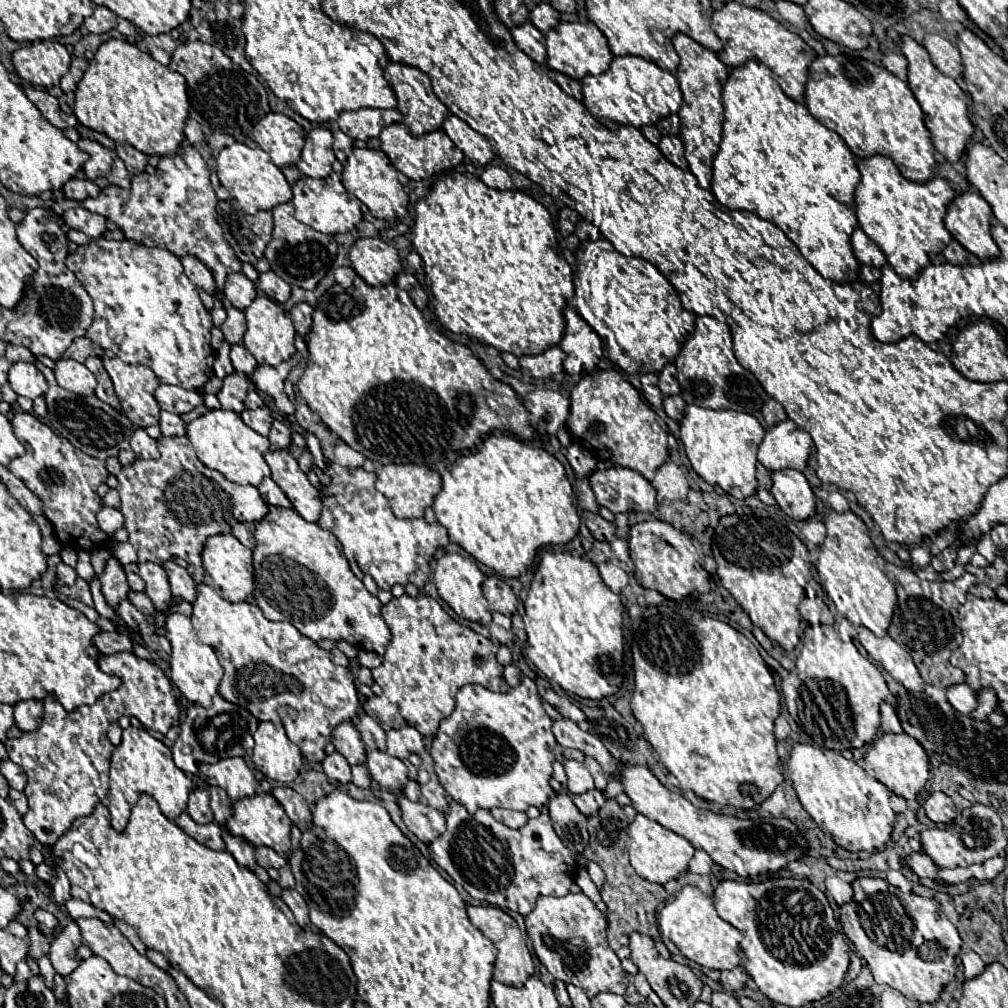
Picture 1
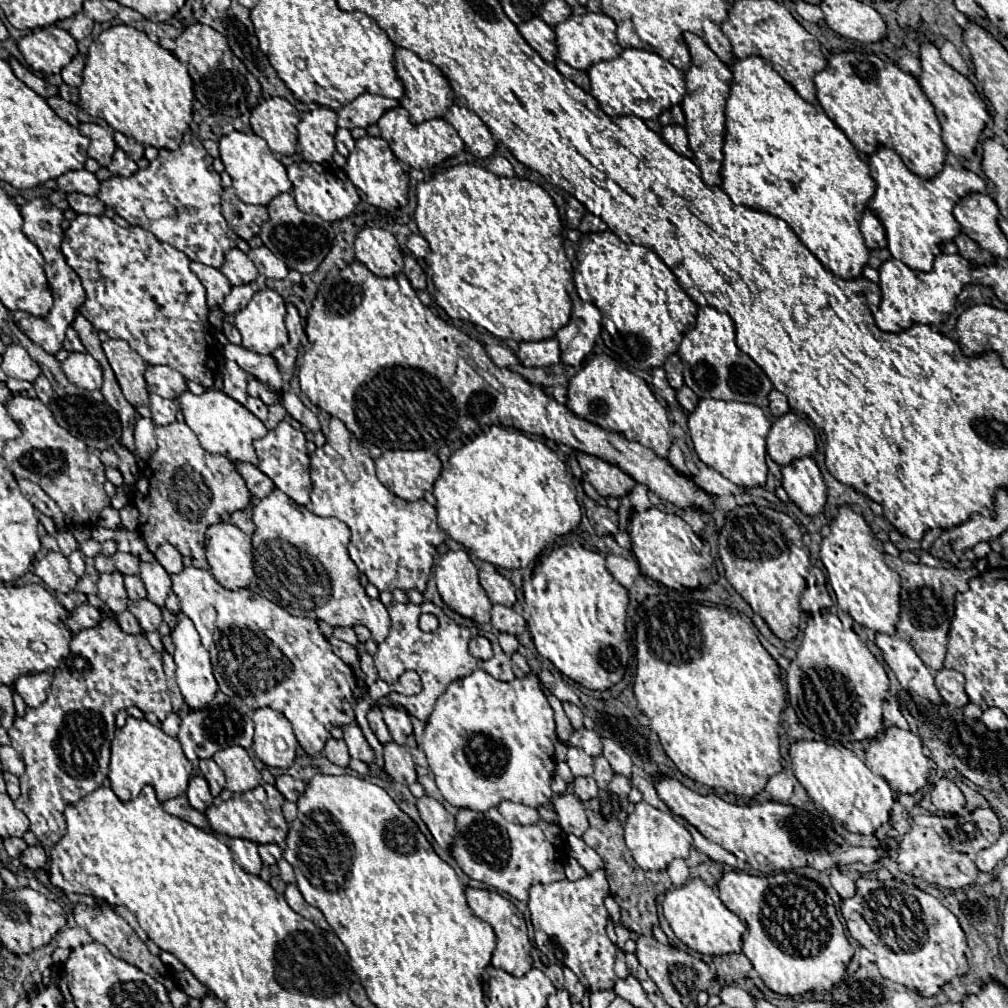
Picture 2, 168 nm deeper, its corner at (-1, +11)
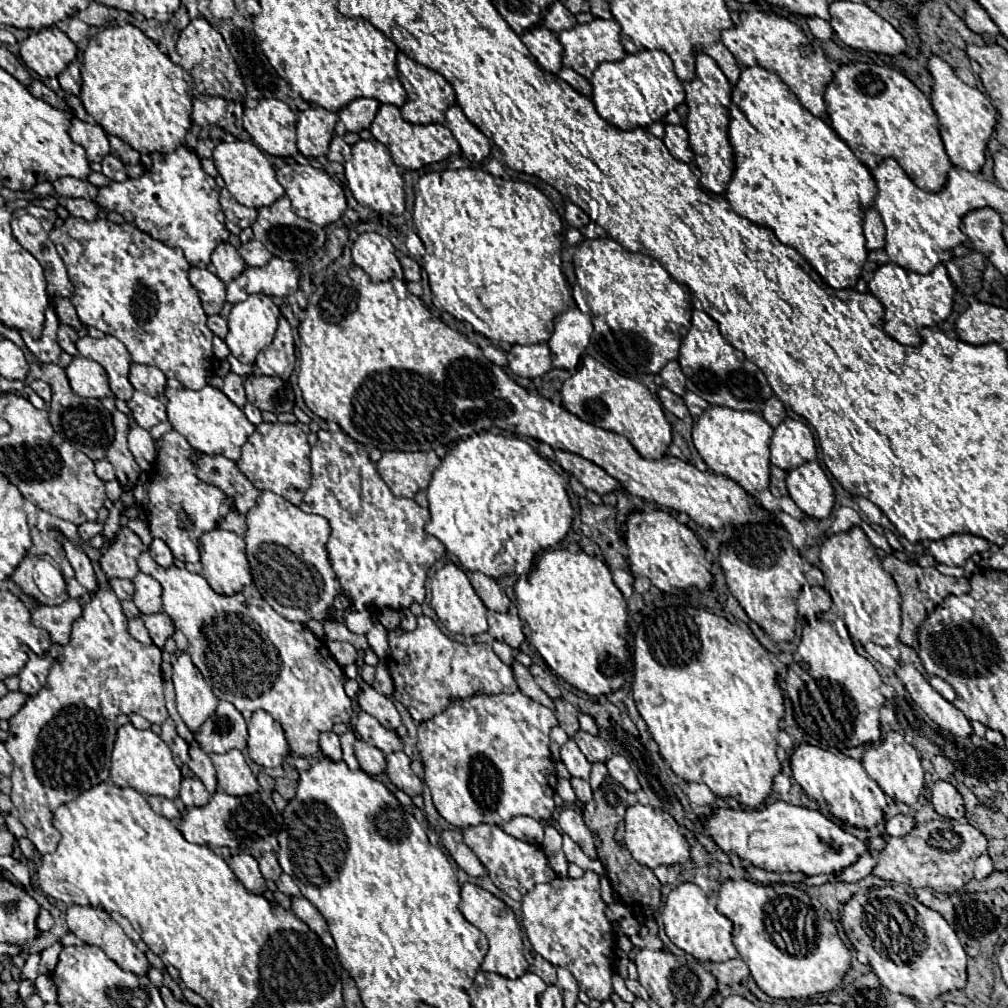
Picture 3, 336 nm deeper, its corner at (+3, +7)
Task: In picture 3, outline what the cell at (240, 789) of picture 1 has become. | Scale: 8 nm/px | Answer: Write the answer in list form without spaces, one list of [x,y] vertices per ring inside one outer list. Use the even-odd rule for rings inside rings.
[[[232,749],[224,755],[210,755],[214,767],[216,767],[216,777],[218,777],[218,789],[222,789],[228,795],[252,795],[260,789],[256,777],[252,775],[250,767],[244,761],[244,755],[238,749]]]

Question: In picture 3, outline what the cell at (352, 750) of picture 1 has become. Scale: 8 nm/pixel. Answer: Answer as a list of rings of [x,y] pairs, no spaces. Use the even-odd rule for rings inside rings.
[[[356,739],[354,743],[354,755],[360,763],[360,769],[368,775],[380,775],[384,771],[384,753],[372,745],[368,745],[362,739]]]

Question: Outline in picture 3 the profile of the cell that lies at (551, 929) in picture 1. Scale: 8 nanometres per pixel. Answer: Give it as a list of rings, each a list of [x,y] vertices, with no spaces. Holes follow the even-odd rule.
[[[585,871],[580,879],[554,879],[550,883],[536,885],[532,891],[528,891],[522,899],[522,925],[526,929],[526,935],[532,943],[532,947],[554,967],[566,967],[578,981],[578,987],[590,997],[598,1001],[606,1001],[612,995],[612,965],[610,965],[610,951],[616,945],[616,937],[612,931],[612,925],[608,923],[604,915],[606,903],[600,895],[600,877],[594,871]]]

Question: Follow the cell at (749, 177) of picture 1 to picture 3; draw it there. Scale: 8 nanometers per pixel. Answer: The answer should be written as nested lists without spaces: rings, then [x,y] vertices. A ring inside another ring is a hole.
[[[746,67],[732,89],[728,137],[734,151],[736,167],[726,189],[732,209],[756,225],[768,227],[776,237],[794,247],[832,289],[856,287],[868,249],[864,245],[862,217],[874,205],[876,183],[868,167],[836,135],[836,131],[804,109],[788,85],[764,67]]]

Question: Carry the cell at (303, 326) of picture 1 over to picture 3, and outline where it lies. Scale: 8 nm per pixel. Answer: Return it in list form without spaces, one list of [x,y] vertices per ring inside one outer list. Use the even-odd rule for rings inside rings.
[[[280,317],[276,337],[274,337],[272,345],[268,345],[268,349],[258,353],[256,367],[262,375],[280,377],[280,379],[288,381],[292,375],[292,369],[294,369],[294,361],[296,361],[296,355],[294,355],[292,327],[284,317]]]

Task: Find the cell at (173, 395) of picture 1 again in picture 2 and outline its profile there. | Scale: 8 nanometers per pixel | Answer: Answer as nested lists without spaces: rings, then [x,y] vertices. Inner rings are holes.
[[[148,365],[144,379],[146,379],[150,393],[156,393],[156,395],[166,397],[166,399],[176,399],[180,393],[186,391],[184,377],[172,367]]]

